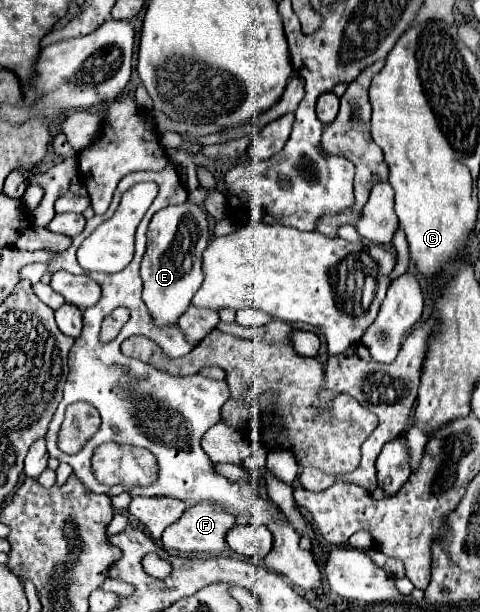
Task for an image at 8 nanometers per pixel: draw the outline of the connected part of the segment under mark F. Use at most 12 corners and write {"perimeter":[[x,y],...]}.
{"perimeter":[[212,501],[188,507],[162,533],[166,551],[226,551],[236,517]]}

